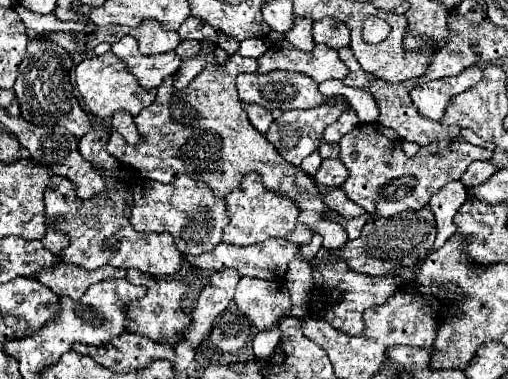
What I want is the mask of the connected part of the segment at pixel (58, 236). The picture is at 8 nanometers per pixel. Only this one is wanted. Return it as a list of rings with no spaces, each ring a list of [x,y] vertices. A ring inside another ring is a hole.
[[[48,227],[42,243],[44,243],[44,247],[48,247],[48,251],[52,251],[52,253],[56,253],[56,257],[60,257],[60,251],[64,247],[68,247],[68,237],[64,237],[64,231],[56,231],[56,227]]]

